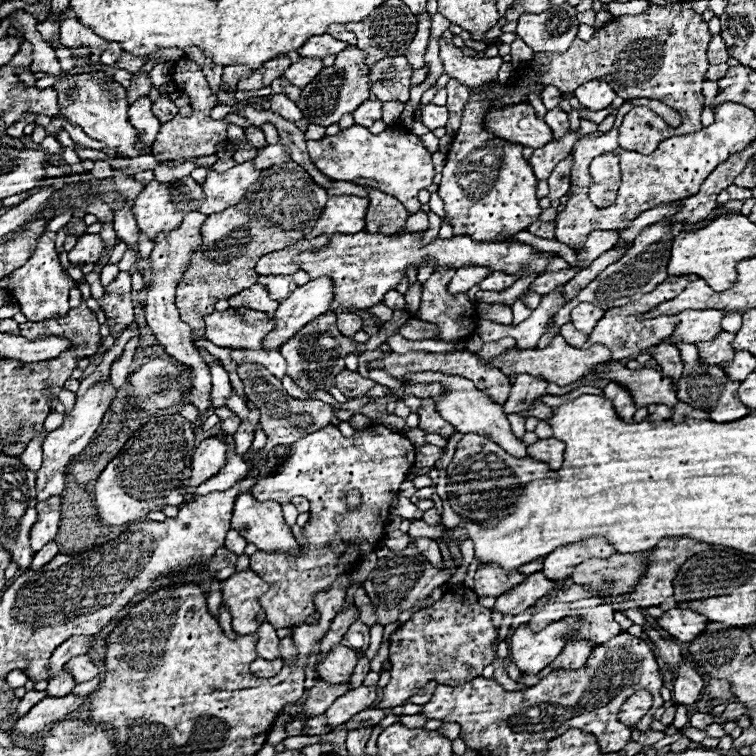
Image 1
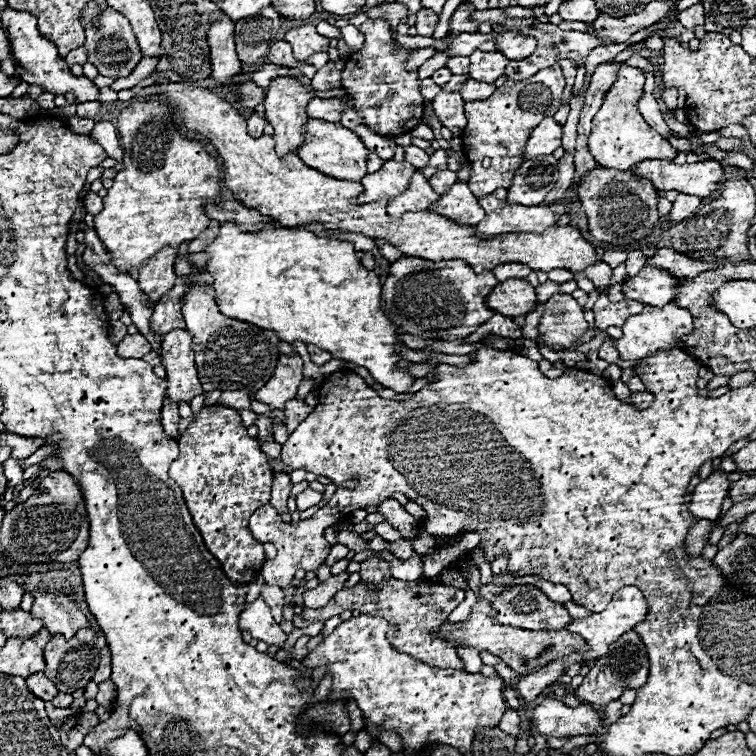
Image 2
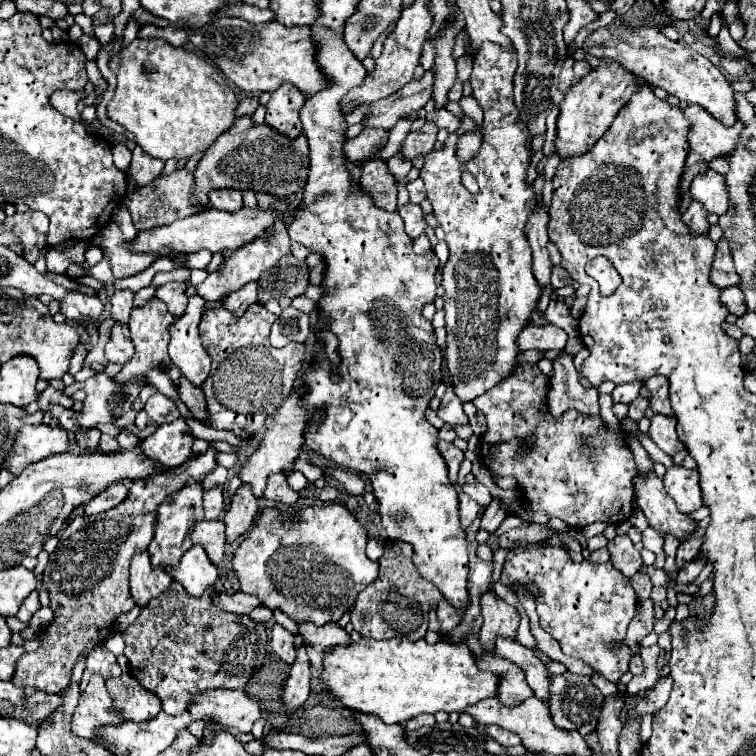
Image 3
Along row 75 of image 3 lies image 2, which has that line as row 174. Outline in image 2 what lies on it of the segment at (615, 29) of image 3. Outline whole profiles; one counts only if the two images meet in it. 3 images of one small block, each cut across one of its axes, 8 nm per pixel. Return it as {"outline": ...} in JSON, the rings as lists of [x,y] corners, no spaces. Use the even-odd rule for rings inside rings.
{"outline":[[[642,160],[630,168],[636,176],[654,182],[660,192],[678,190],[682,194],[708,198],[722,182],[724,168],[716,160],[696,164],[674,164],[672,160]]]}

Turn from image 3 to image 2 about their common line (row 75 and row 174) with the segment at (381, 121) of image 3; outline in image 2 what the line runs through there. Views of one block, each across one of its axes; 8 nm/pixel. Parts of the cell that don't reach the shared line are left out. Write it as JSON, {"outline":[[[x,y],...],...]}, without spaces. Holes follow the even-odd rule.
{"outline":[[[438,148],[438,150],[430,156],[430,164],[428,164],[426,168],[422,168],[422,174],[424,174],[426,178],[430,178],[430,176],[434,176],[434,172],[440,172],[442,168],[448,168],[448,152],[442,150],[442,148]]]}

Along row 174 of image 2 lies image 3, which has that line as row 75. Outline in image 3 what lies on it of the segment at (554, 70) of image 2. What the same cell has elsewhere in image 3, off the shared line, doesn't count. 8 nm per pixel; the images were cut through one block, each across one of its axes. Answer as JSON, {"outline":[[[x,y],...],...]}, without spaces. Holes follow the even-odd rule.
{"outline":[[[484,42],[474,56],[472,73],[469,79],[474,90],[474,98],[480,102],[484,110],[484,122],[478,126],[472,118],[464,116],[458,132],[450,134],[442,150],[430,152],[426,156],[426,164],[420,172],[420,178],[426,184],[428,200],[434,206],[434,216],[438,218],[442,230],[446,232],[446,242],[450,248],[450,258],[442,270],[442,286],[444,286],[444,312],[446,312],[446,362],[450,372],[450,382],[454,386],[460,402],[472,402],[482,396],[486,390],[500,384],[510,372],[518,366],[516,356],[516,338],[518,332],[530,324],[532,312],[536,310],[540,298],[540,284],[532,274],[532,252],[524,236],[524,226],[530,212],[536,206],[536,196],[532,186],[526,184],[526,168],[530,162],[530,132],[522,120],[518,120],[518,110],[514,106],[512,88],[514,88],[514,72],[516,72],[516,52],[506,52],[500,44]],[[466,132],[484,132],[482,146],[478,154],[468,162],[456,160],[456,144]],[[470,170],[478,180],[480,190],[470,194],[460,184],[460,174]]]}

